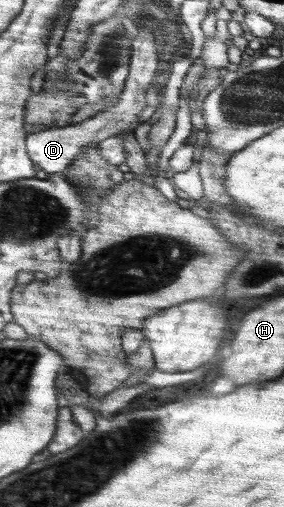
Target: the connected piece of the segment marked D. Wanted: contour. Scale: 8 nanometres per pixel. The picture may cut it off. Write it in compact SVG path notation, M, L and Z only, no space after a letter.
M139 24L137 26L137 37L132 44L132 70L118 101L94 117L89 117L86 121L74 125L67 124L64 127L43 129L41 132L37 131L28 136L29 156L44 172L49 175L63 174L63 171L67 171L79 155L85 153L88 146L98 144L111 135L119 135L124 130L135 129L141 124L138 114L146 106L146 90L156 76L155 72L160 60L155 52L155 37L153 37L151 28Z

